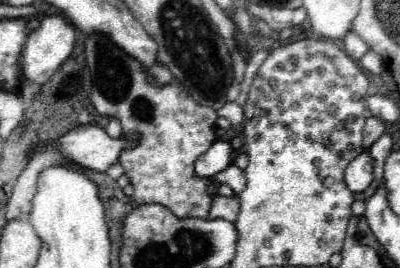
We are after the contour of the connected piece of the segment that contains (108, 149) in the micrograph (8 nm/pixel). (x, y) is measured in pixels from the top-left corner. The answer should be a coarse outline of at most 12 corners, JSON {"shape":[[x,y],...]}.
{"shape":[[85,124],[59,138],[65,158],[105,172],[137,134]]}

